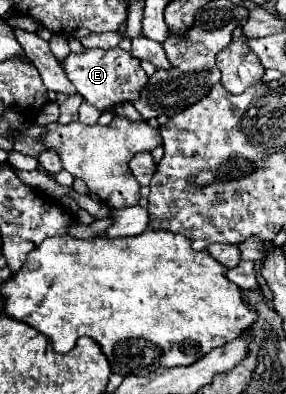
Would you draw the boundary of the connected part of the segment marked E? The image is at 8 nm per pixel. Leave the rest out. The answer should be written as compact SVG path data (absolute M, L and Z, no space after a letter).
M120 47L108 49L108 51L86 49L84 53L70 53L60 63L62 63L62 69L66 71L66 77L78 89L78 93L84 97L84 101L100 111L126 103L126 101L132 103L148 81L148 75L140 67L140 59L132 57L132 53L122 51Z

